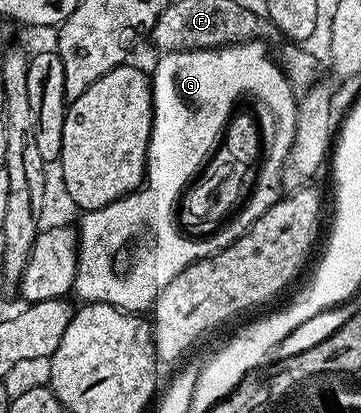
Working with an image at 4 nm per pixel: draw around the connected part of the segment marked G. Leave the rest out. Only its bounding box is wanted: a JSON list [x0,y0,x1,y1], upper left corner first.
[74,40,298,313]

